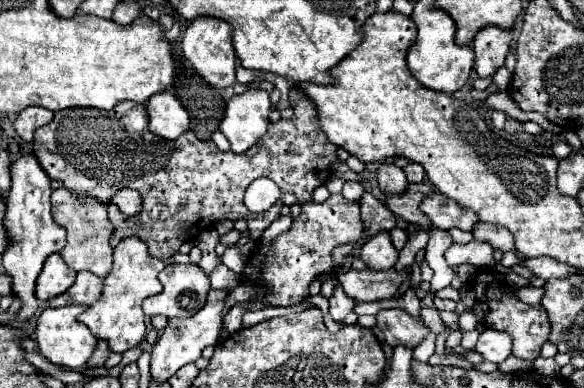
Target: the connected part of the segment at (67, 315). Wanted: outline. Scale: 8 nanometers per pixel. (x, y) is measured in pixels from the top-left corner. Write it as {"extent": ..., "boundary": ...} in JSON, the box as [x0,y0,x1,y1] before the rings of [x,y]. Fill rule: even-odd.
{"extent":[37,306,97,370],"boundary":[[[63,306],[63,308],[47,308],[41,312],[39,320],[37,320],[37,346],[39,352],[49,358],[51,362],[71,368],[71,370],[79,370],[81,366],[87,364],[87,360],[91,358],[95,344],[97,344],[97,336],[83,324],[77,320],[77,316],[85,310],[85,306]]]}

